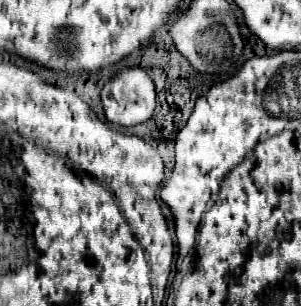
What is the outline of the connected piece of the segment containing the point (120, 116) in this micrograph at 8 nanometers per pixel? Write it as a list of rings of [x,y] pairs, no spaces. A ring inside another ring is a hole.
[[[128,68],[102,88],[102,104],[108,122],[136,126],[152,118],[156,90],[152,78],[140,68]]]

